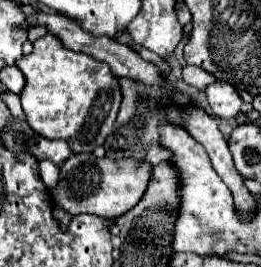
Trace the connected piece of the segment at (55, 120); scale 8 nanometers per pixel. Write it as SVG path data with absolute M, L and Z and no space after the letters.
M44 35L38 41L34 41L34 51L30 55L24 55L20 57L20 61L16 61L16 67L26 77L26 85L20 93L22 109L28 125L38 135L42 135L44 139L68 141L72 145L72 153L92 153L96 147L104 145L104 139L112 133L116 113L122 101L118 81L108 65L88 57L86 53L74 53L70 49L64 49L54 35Z

